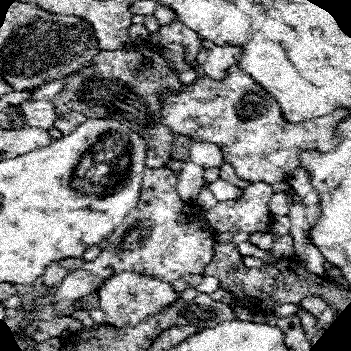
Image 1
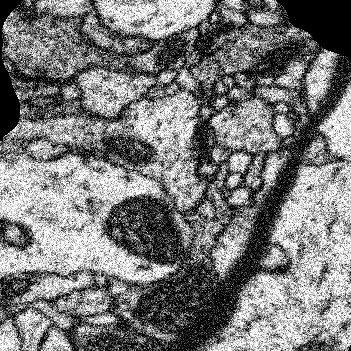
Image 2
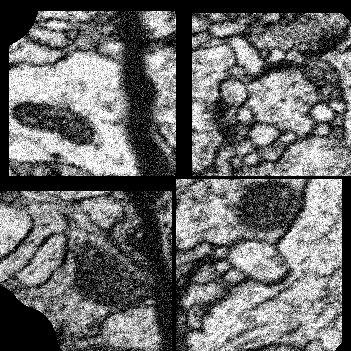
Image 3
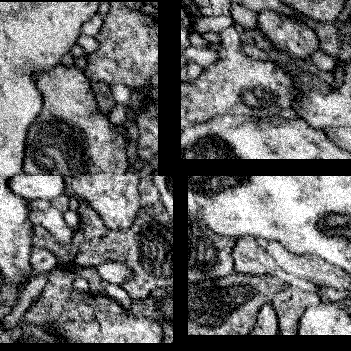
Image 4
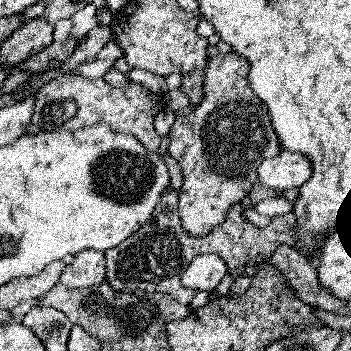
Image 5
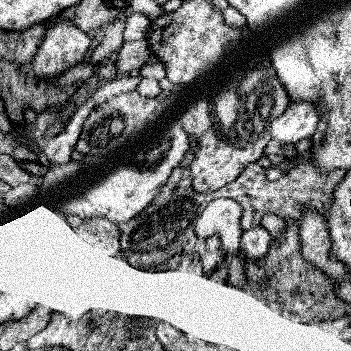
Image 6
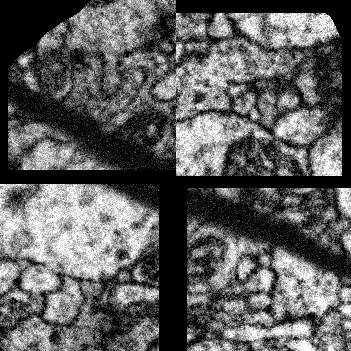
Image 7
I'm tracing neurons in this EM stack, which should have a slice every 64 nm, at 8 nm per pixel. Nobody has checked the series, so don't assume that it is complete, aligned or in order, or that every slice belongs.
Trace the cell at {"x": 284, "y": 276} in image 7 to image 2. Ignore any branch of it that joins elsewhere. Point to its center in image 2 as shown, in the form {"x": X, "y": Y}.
{"x": 247, "y": 127}

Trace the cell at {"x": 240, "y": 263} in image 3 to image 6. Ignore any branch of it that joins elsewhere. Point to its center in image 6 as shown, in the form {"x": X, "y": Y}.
{"x": 297, "y": 123}

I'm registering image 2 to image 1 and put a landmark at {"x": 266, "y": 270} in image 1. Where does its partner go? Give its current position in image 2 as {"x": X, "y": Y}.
{"x": 241, "y": 65}

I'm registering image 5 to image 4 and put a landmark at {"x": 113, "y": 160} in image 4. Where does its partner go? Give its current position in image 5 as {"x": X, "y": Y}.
{"x": 185, "y": 147}

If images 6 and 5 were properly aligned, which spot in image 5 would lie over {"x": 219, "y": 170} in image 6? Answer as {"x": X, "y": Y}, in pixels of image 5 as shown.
{"x": 206, "y": 214}

